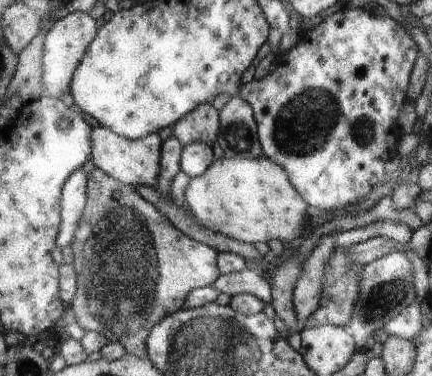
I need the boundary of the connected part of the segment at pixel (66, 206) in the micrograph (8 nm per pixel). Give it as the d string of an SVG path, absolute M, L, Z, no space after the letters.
M83 168L71 173L61 195L61 231L57 235L57 247L63 248L73 242L79 221L86 207L86 178Z

